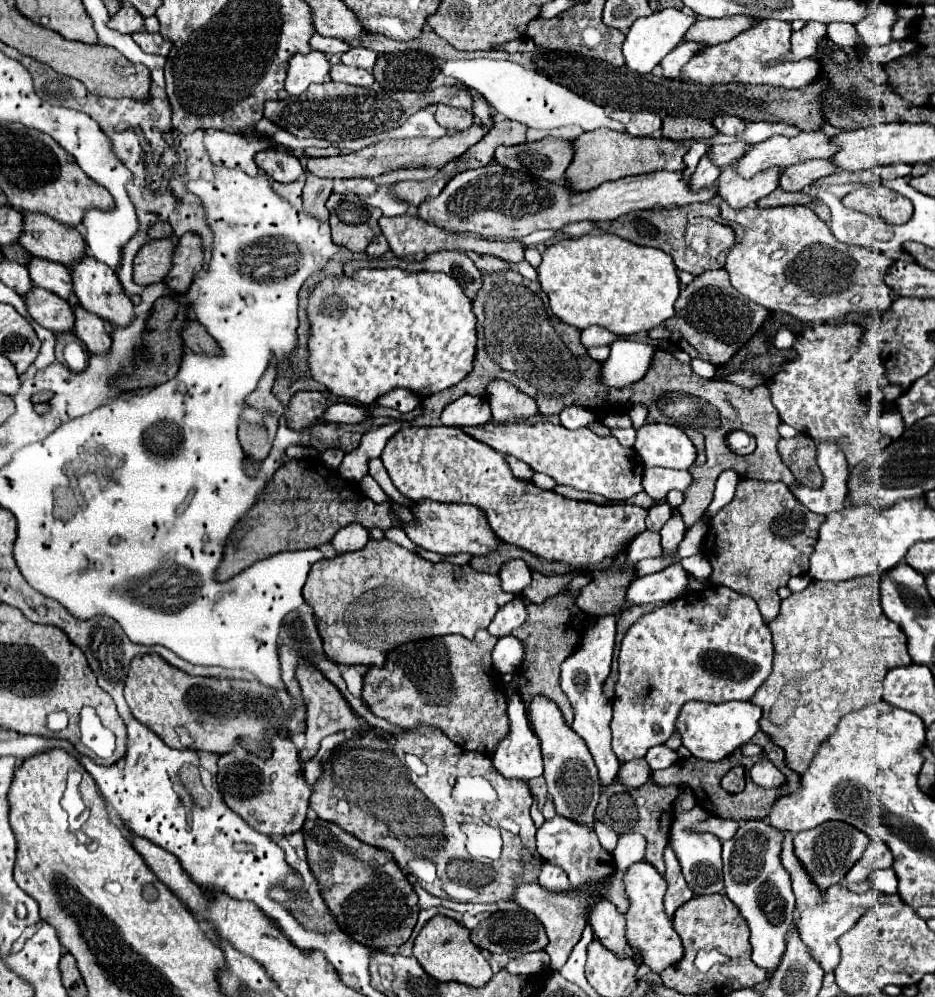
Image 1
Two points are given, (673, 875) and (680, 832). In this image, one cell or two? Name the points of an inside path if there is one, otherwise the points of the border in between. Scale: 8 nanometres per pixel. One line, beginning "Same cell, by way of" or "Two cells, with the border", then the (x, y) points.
Two cells, with the border (669, 844), (671, 844), (671, 848), (675, 851), (684, 879), (686, 880), (688, 887), (690, 887), (690, 889), (694, 892), (695, 896)

